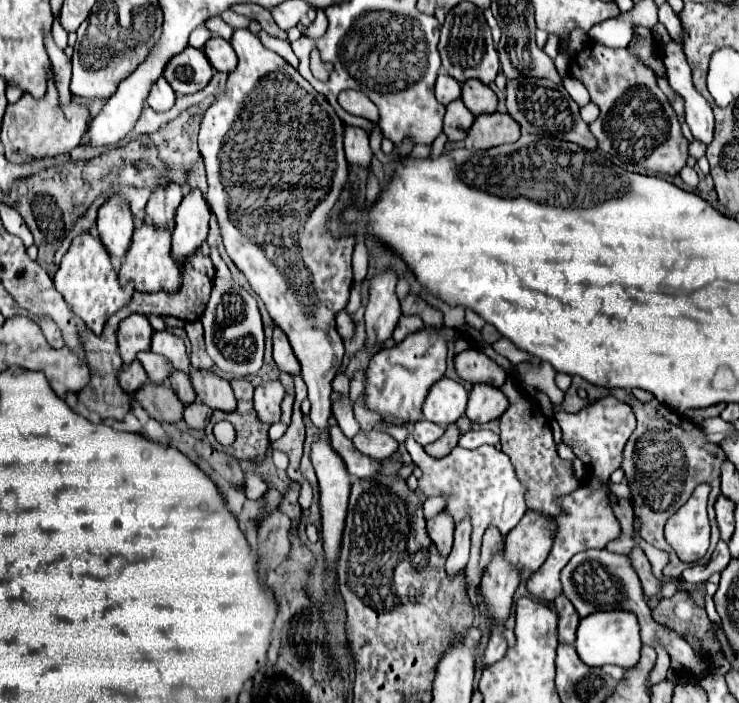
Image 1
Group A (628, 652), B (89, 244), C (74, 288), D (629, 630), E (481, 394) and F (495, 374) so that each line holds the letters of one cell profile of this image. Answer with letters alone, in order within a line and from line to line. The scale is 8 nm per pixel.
A D
B C
E
F

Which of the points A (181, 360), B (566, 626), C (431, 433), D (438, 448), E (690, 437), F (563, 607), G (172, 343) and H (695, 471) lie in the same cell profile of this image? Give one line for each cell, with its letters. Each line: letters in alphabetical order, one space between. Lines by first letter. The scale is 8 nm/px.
A G
B F
C
D
E H

